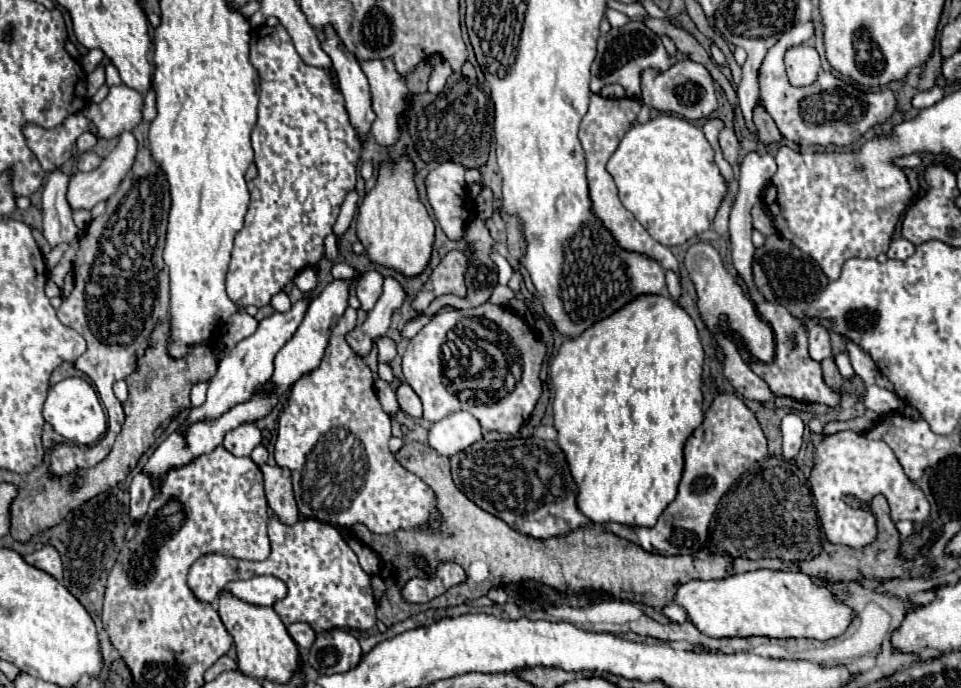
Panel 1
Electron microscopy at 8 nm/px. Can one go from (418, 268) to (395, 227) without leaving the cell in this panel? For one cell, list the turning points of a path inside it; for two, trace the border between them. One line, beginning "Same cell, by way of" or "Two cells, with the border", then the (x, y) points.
Same cell, by way of (403, 247)

